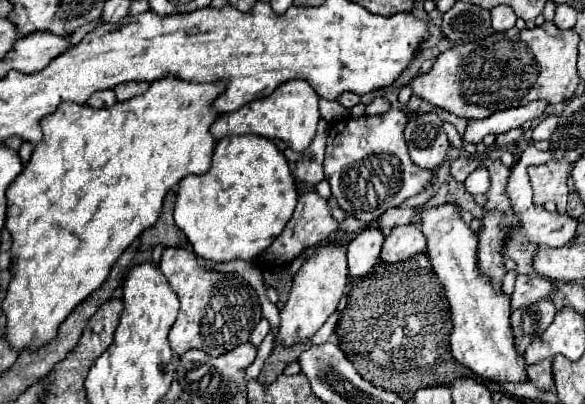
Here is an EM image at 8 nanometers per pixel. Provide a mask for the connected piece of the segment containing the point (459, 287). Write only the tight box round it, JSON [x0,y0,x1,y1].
[422,204,526,382]

